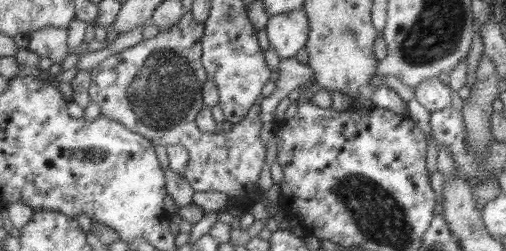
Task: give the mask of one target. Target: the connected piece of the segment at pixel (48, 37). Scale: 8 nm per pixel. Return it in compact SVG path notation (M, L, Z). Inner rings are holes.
M44 27L29 35L29 45L26 49L37 53L39 58L49 58L53 64L64 63L67 55L67 28Z

